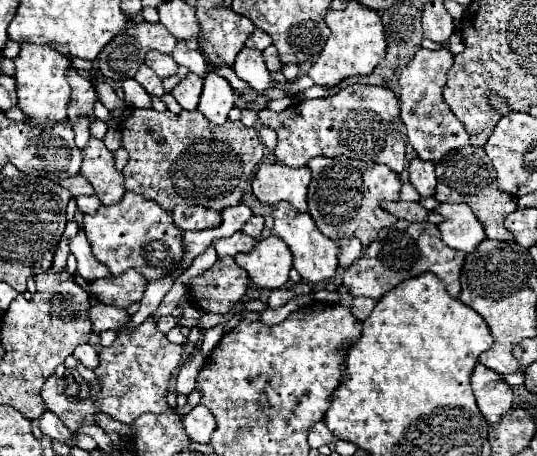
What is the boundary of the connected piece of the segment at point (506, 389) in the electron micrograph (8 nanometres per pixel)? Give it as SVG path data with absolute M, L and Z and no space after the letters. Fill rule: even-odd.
M478 364L470 378L478 408L490 424L498 424L502 416L512 408L512 388L502 380L498 372Z

